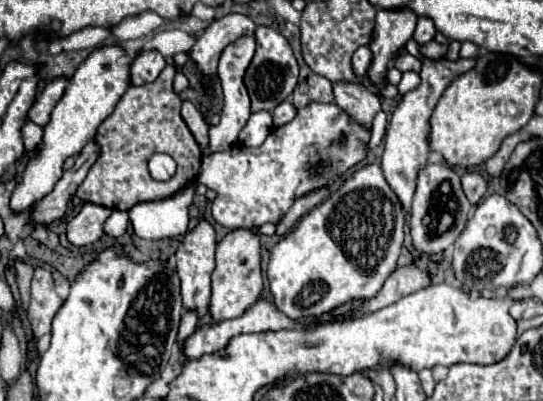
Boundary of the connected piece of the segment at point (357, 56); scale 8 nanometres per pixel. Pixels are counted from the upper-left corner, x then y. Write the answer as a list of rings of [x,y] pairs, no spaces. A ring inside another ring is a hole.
[[[361,46],[361,48],[353,54],[353,70],[355,70],[359,76],[365,76],[365,72],[367,72],[367,68],[369,68],[369,64],[371,64],[371,58],[373,58],[371,50],[369,50],[367,46]]]

